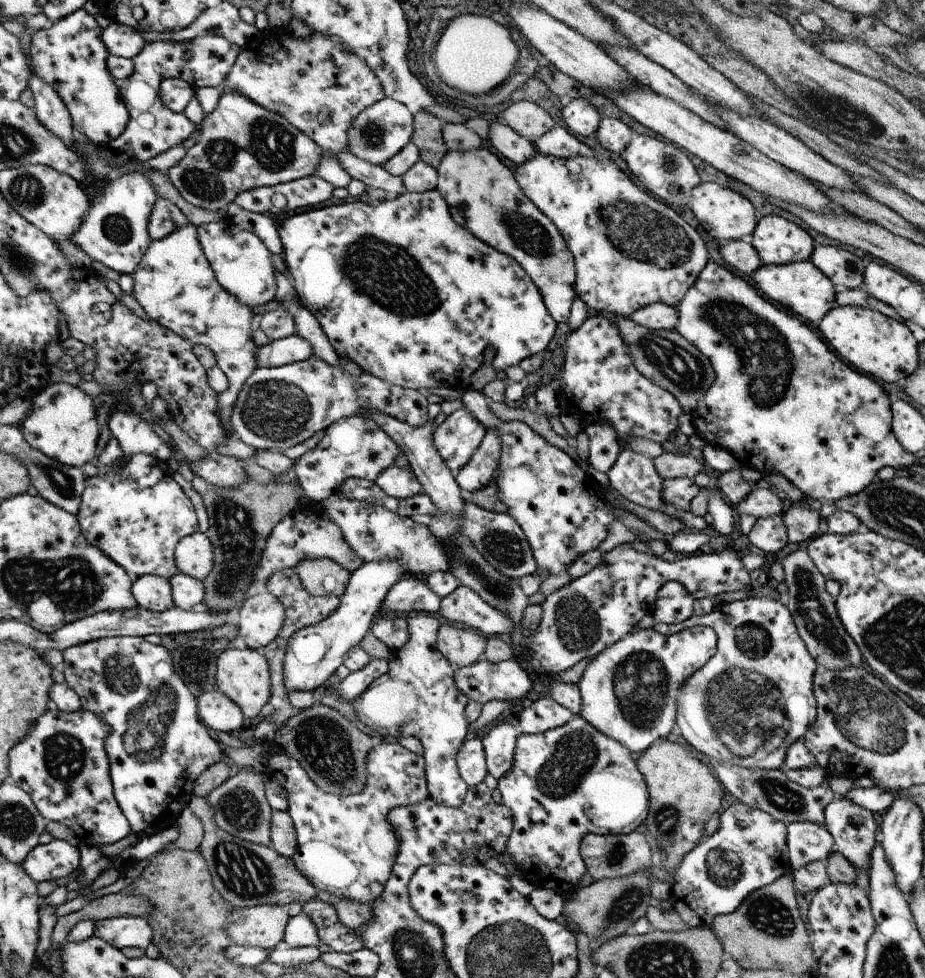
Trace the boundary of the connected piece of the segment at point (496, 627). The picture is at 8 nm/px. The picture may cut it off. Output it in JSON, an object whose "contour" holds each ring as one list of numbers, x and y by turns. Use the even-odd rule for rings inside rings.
{"contour":[[457,586,448,596,441,598,438,617,466,624,480,630,486,637,503,636,510,630,512,624,502,612,484,602,472,588]]}

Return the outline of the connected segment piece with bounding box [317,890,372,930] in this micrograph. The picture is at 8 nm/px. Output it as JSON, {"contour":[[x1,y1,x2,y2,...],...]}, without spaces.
{"contour":[[324,890,317,891,317,898,325,903,332,904,336,908,336,912,343,921,343,924,348,928,356,930,360,926,366,926,370,924,370,918,372,918,372,906,369,904,360,904,360,902,354,902,354,900,346,900,346,898,338,898,338,896,332,896]]}

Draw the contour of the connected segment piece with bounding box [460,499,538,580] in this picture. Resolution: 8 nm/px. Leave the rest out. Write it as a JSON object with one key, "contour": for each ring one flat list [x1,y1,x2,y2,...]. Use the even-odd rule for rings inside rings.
{"contour":[[464,500,464,514,462,514,463,530,468,540,472,540,474,548,484,556,484,560,496,568,500,574,513,580,522,579,523,576,536,572,538,564,533,556,532,547,520,525,508,513,490,512]]}

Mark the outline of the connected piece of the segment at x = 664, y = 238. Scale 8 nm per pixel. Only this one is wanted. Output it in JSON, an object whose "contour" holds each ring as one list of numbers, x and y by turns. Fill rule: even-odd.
{"contour":[[538,154,530,158,530,160,526,160,524,164,514,167,513,171,516,182,522,192,528,197,528,200,531,200,536,205,536,208,539,208,556,225,568,245,568,250,572,252,576,269,576,294,578,298,581,298,589,306,591,313,610,312,630,319,630,316,636,310,640,310,644,306,650,306,650,304,664,303,668,306,678,306,680,300,684,298,688,289,692,288,692,285,698,280,700,272,704,270,704,267,709,262,708,250,706,250,702,238,698,236,698,232,690,224,686,224,682,220,682,216,676,214,670,206,660,202,660,200,656,200,654,196,650,196,650,192,644,188,640,190,640,186,634,184,632,178,621,170,621,163,612,162,609,158,596,160,596,158,574,156,570,159,564,159,556,158,552,155]]}

